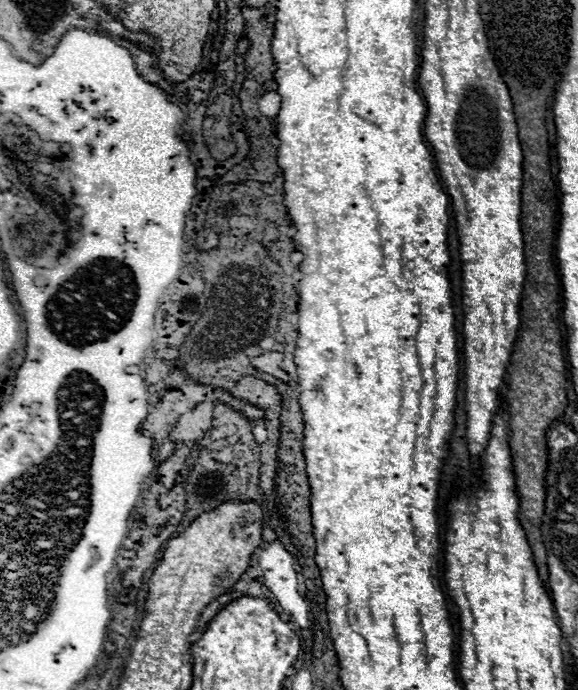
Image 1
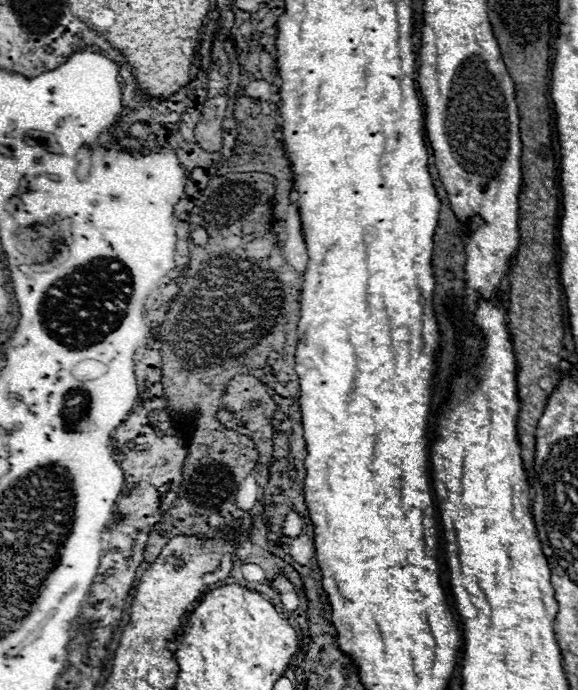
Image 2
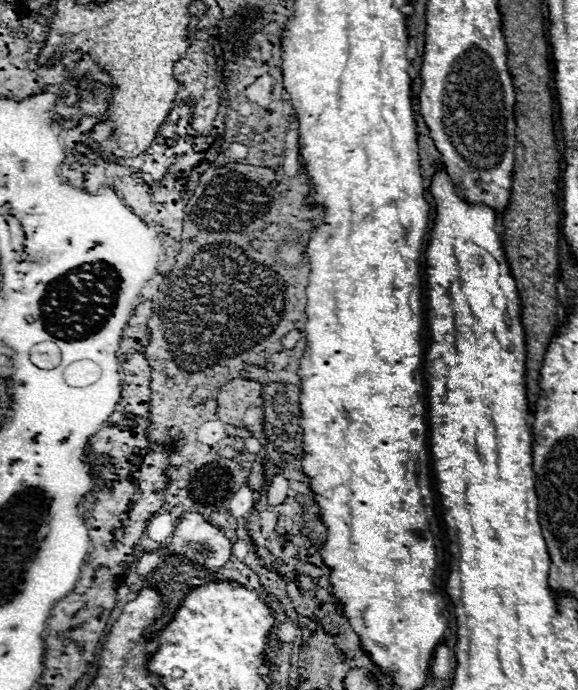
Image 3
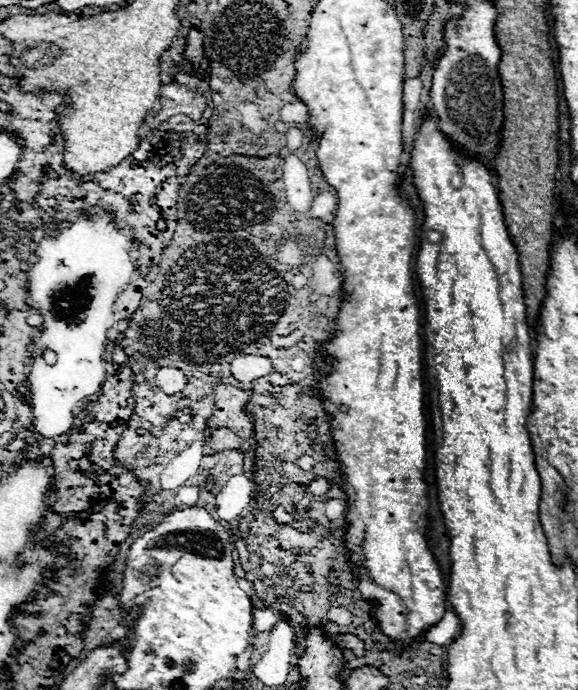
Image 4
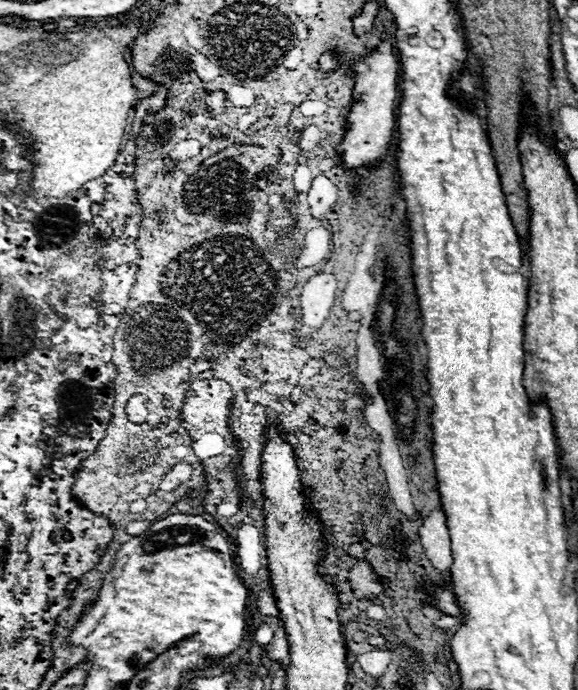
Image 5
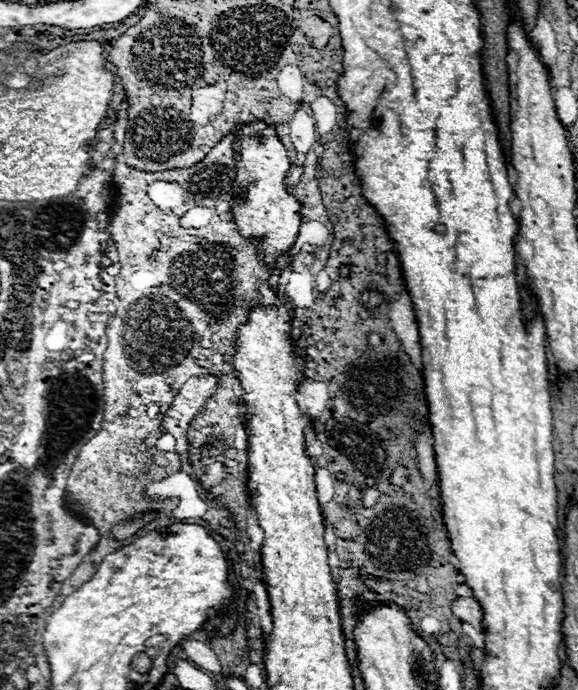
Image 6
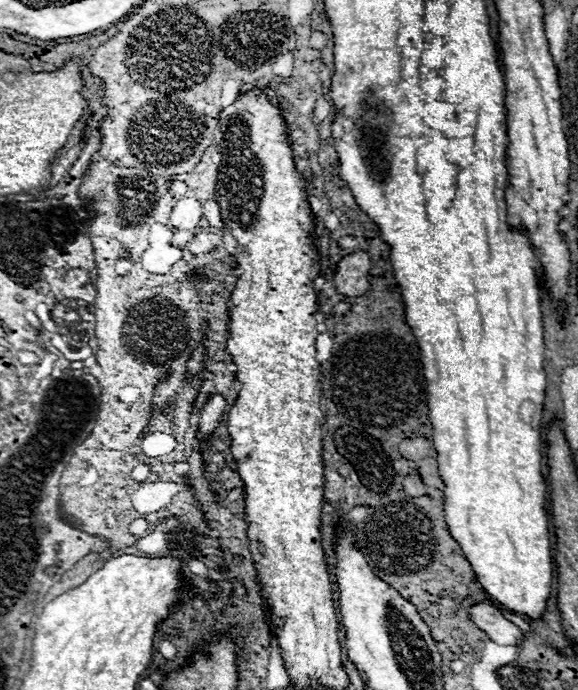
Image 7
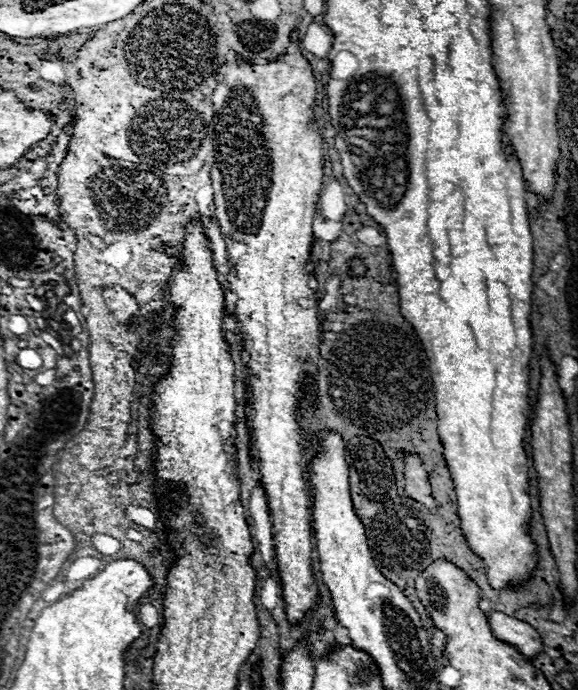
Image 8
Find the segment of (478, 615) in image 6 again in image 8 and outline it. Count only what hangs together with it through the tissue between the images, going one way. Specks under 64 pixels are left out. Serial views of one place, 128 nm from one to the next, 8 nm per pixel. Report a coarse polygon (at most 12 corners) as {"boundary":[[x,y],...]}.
{"boundary":[[502,612],[488,624],[498,640],[526,658],[540,652],[542,640],[530,624]]}

